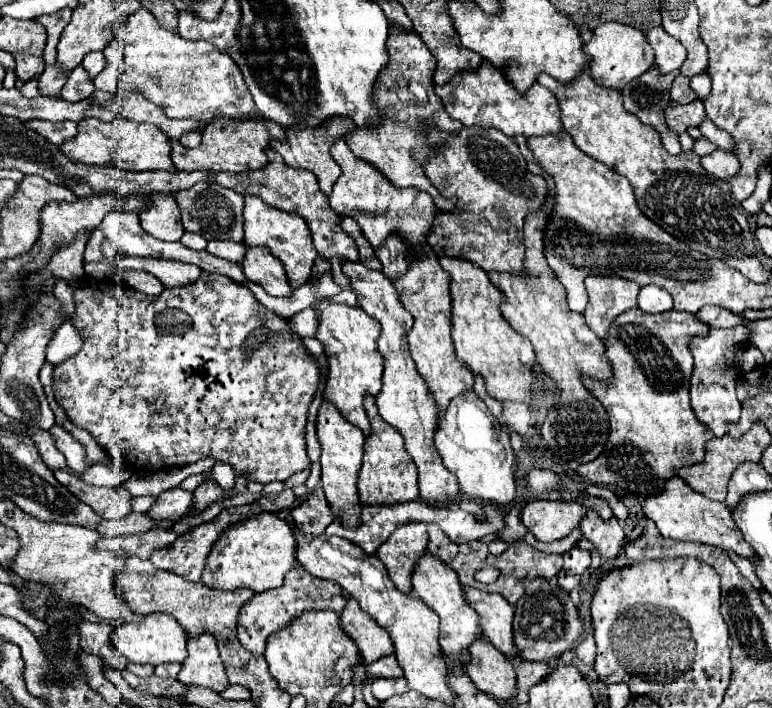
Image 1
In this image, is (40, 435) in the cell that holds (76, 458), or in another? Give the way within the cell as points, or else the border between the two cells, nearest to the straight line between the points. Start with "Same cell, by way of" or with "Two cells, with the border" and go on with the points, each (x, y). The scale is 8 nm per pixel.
Two cells, with the border (50, 432), (55, 440), (56, 448), (66, 457), (68, 469)

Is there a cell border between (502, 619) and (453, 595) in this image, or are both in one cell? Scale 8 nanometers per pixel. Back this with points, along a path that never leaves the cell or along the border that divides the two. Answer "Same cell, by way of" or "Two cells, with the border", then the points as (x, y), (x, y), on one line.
Two cells, with the border (463, 587), (464, 594), (466, 595), (466, 600), (468, 600), (468, 604), (478, 613), (480, 628), (483, 637)

